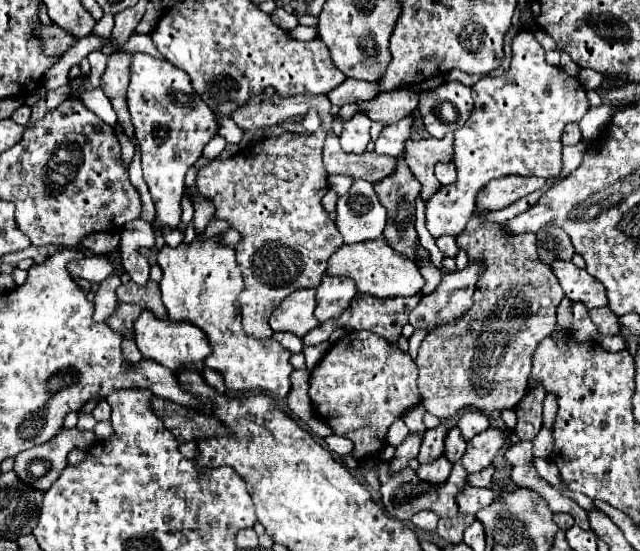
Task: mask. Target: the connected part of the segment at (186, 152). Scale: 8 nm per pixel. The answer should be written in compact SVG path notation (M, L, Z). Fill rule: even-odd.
M143 52L133 54L127 98L135 140L141 148L143 178L157 208L155 220L161 222L163 228L177 228L181 222L179 204L185 192L185 174L201 158L205 144L217 134L219 126L209 106L195 94L191 80L183 70Z

